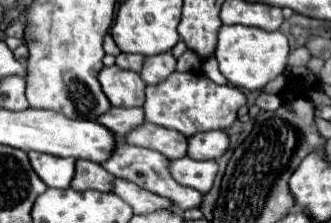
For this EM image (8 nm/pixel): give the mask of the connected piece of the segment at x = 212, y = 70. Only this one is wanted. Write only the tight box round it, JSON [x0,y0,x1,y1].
[202,56,228,84]

